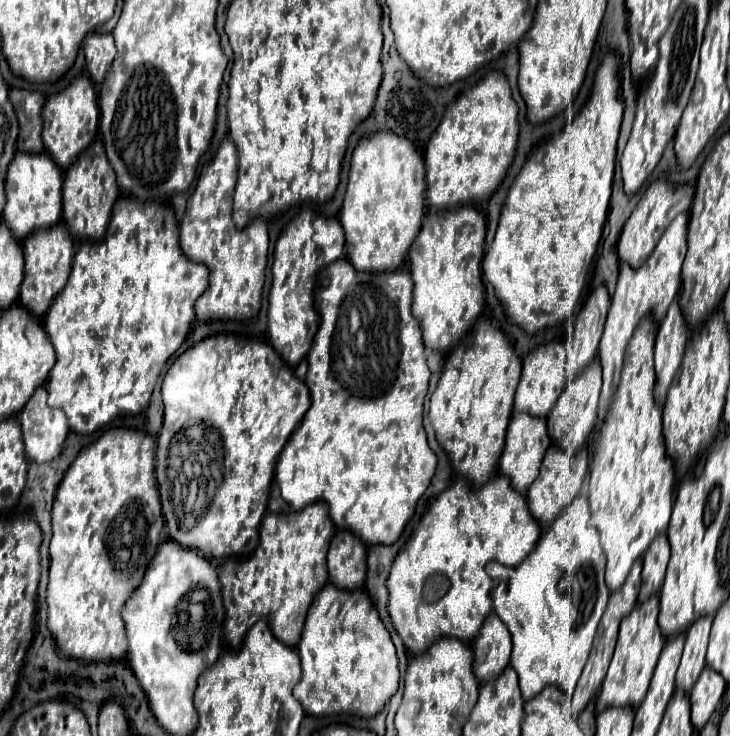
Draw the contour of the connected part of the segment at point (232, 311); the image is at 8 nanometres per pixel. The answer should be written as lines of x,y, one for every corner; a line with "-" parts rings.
226,136
216,152
216,156
202,166
202,172
198,176
198,184
194,194
188,200
186,206
186,218
182,218
180,226
180,248
182,252
194,260
202,262
210,268
210,284
208,290
196,300
196,318
198,320
248,320
254,318
260,310
260,294
264,286
264,272
268,264
268,230
266,222
262,218
254,218
246,228
236,228
232,222
232,198
236,188
236,174
238,174
238,156
234,142

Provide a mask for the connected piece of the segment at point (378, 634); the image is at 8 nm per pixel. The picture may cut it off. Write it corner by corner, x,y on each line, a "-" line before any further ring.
326,584
314,596
296,648
302,660
302,678
294,686
294,696
312,716
352,712
370,718
398,688
396,648
366,590
340,590

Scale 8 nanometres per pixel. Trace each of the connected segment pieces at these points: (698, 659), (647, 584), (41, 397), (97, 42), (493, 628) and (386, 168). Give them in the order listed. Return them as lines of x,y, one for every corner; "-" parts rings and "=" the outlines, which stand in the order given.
698,618
686,632
686,644
682,652
682,660
676,672
676,690
682,690
684,694
690,694
694,682
698,680
698,674
706,666
706,646
708,646
708,634
710,634
712,618
=
662,532
662,534
658,534
658,538
650,544
650,548
644,554
642,586
640,586
640,594
638,594
640,602
644,602
650,594
660,590
668,558
670,558
670,546
668,546
666,534
=
38,386
18,414
26,458
38,464
54,460
62,452
68,434
66,416
54,416
50,406
46,404
46,396
46,386
=
90,32
82,42
82,50
86,54
86,72
96,84
102,84
108,66
116,58
114,36
104,32
=
492,612
480,626
478,636
472,642
474,650
474,674
480,682
488,682
502,670
502,666
510,664
512,640
510,632
502,624
502,620
=
378,130
358,140
352,152
348,188
340,210
340,224
346,234
346,258
356,270
396,270
406,262
408,248
414,242
424,218
424,176
424,158
418,154
416,146
408,138
402,138
392,130

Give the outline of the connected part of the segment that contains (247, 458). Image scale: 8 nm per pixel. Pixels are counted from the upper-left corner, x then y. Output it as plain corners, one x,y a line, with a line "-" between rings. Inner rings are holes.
214,334
192,348
188,348
182,356
174,360
170,370
164,376
162,382
162,400
164,400
164,424
158,436
158,450
156,450
156,478
158,478
158,488
160,488
160,500
162,500
162,510
166,518
166,528
168,536
176,540
184,548
196,548
208,558
230,558
230,556
244,556
254,550
258,544
258,524
262,520
262,514
266,512
266,502
268,502
268,492
270,492
270,482
274,476
274,462
286,444
286,438
294,432
298,422
302,420
302,414
310,408
310,390
306,390
306,384
294,376
294,370
286,366
282,356
266,342
266,340
254,340
254,338
238,338
232,334

